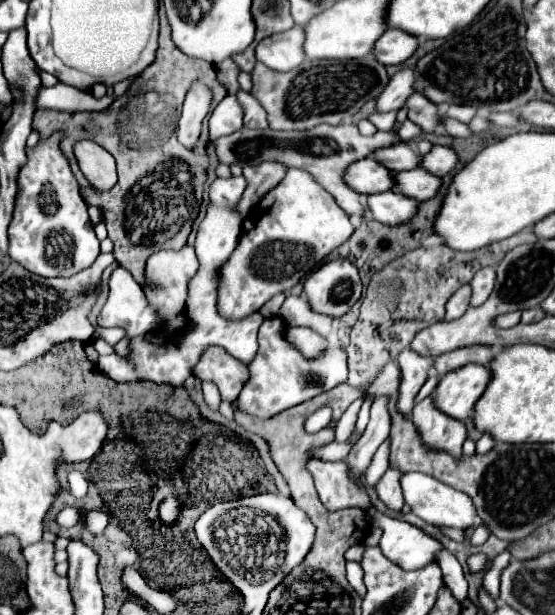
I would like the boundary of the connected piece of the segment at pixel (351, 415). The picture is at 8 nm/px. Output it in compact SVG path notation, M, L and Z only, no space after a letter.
M353 401L351 407L349 407L349 409L343 413L343 417L339 419L337 429L335 429L335 439L337 439L337 441L345 443L345 441L351 437L351 433L355 431L355 421L357 421L359 407L361 407L361 403L359 403L359 401Z

